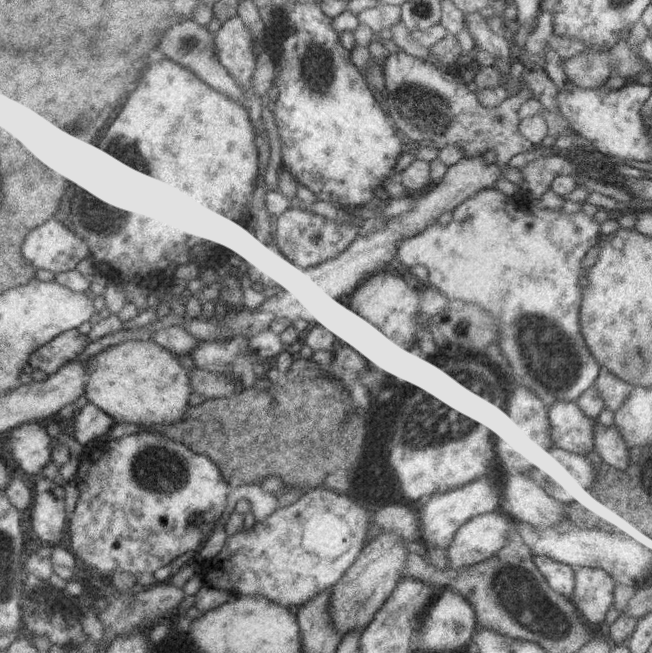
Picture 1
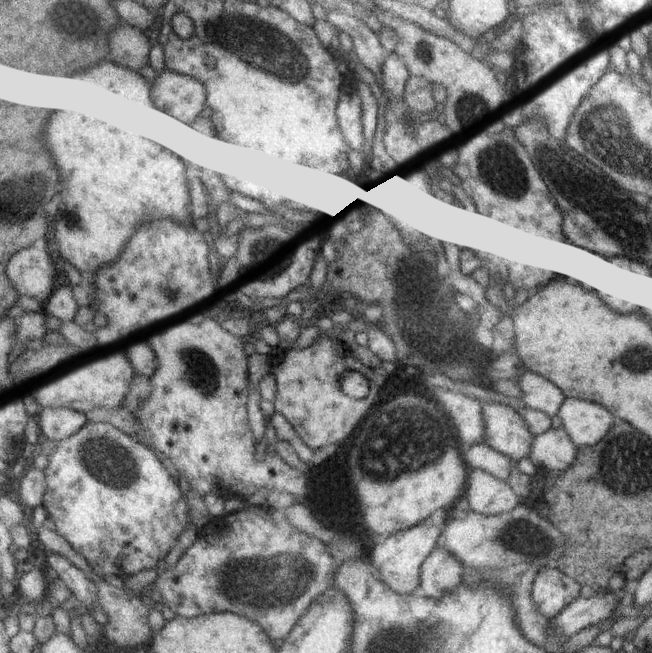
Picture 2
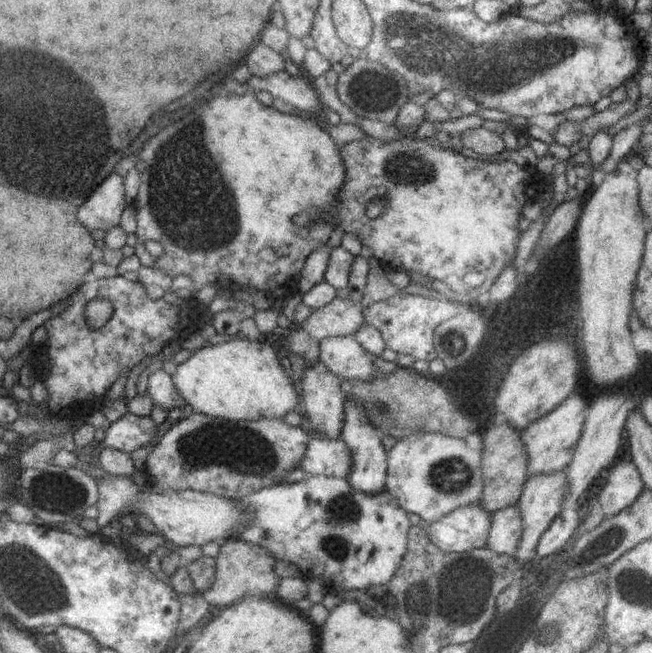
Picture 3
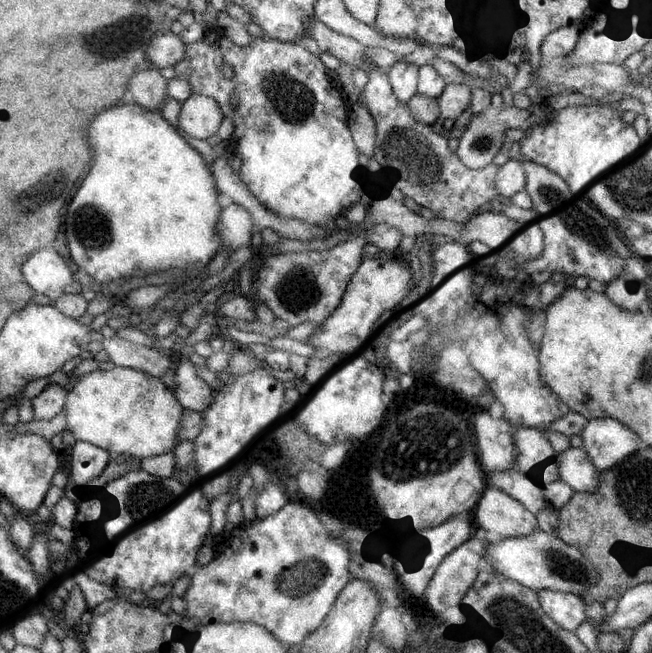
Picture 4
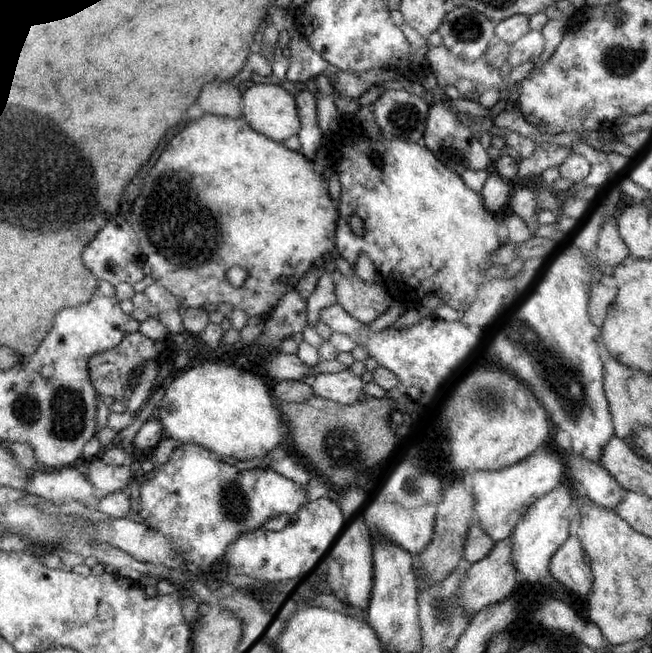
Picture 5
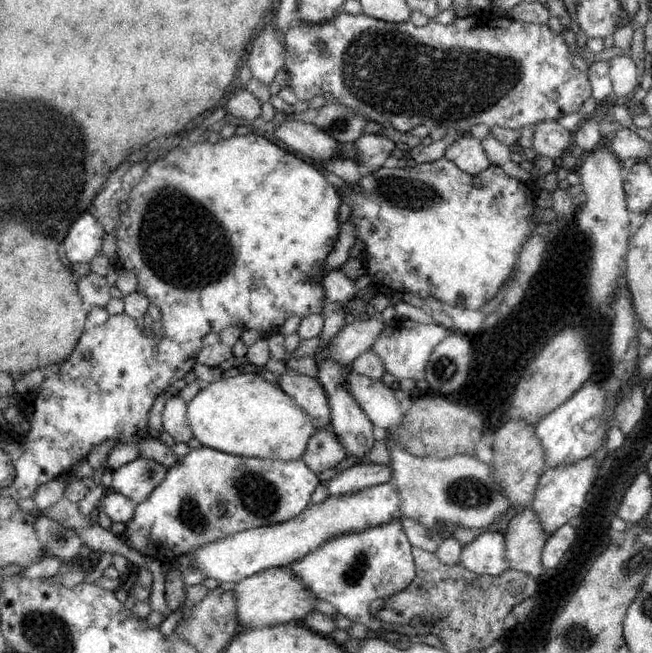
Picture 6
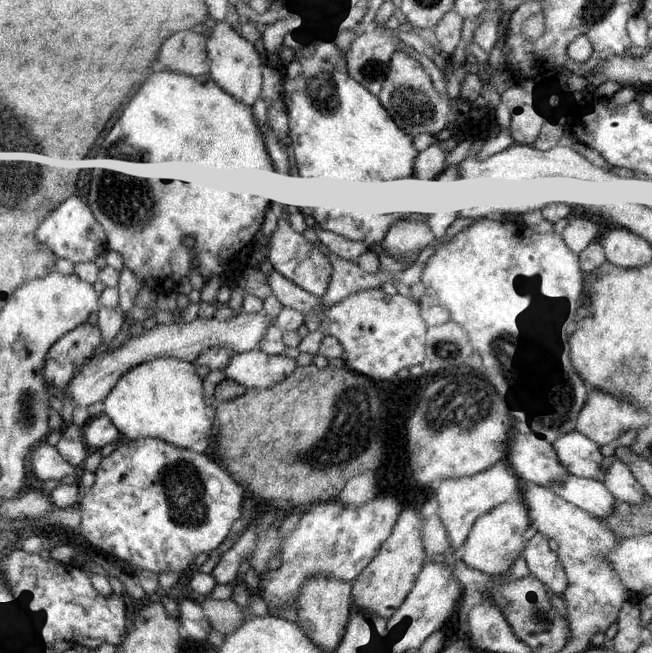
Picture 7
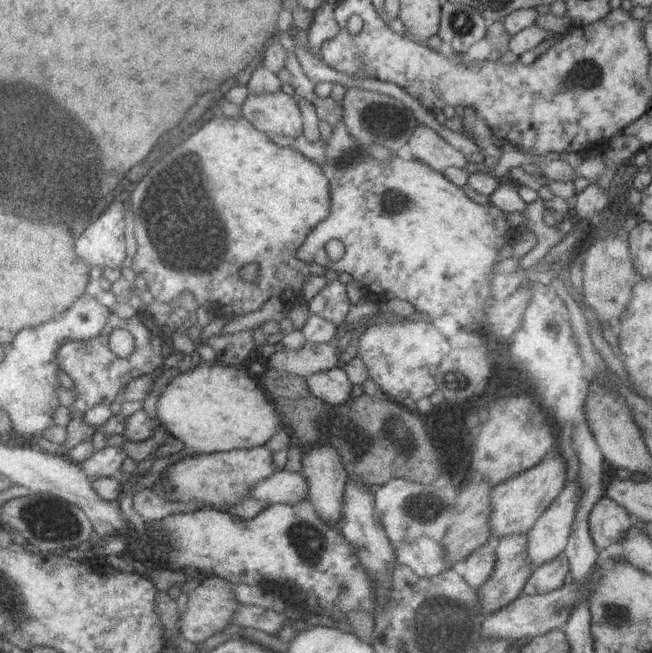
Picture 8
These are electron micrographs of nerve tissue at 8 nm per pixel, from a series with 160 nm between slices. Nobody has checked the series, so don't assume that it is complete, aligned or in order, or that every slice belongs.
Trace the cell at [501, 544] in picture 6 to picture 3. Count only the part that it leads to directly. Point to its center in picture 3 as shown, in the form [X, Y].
[467, 529]

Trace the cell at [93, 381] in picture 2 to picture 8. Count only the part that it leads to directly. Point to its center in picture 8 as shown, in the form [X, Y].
[217, 408]

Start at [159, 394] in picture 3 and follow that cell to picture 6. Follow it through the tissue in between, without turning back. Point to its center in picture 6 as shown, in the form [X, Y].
[175, 420]

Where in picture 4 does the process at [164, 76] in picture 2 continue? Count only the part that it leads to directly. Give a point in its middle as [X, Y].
[200, 115]

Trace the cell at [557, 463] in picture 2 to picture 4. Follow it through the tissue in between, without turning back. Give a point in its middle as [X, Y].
[578, 470]

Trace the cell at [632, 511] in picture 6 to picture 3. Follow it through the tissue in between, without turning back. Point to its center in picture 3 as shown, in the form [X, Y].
[624, 486]

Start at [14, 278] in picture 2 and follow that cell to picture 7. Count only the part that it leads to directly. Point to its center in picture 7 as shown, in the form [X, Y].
[74, 230]

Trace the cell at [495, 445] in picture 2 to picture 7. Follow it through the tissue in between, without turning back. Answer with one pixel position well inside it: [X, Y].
[581, 455]

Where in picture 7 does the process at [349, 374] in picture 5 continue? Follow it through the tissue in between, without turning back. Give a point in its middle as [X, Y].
[256, 370]

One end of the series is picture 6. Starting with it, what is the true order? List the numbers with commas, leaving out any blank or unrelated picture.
6, 3, 8, 5, 7, 1, 4, 2

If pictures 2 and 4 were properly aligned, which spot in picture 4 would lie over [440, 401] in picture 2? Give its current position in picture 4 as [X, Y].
[448, 417]

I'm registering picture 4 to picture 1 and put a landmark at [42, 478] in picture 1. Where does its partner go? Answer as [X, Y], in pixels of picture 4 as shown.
[53, 520]

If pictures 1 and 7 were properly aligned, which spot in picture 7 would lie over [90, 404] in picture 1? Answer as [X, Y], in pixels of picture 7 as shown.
[96, 416]

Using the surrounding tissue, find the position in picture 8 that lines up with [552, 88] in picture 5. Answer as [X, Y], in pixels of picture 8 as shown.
[540, 94]

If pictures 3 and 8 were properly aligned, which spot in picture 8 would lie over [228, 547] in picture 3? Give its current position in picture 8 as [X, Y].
[223, 577]

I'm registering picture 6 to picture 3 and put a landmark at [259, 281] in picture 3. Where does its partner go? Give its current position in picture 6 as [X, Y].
[244, 315]

